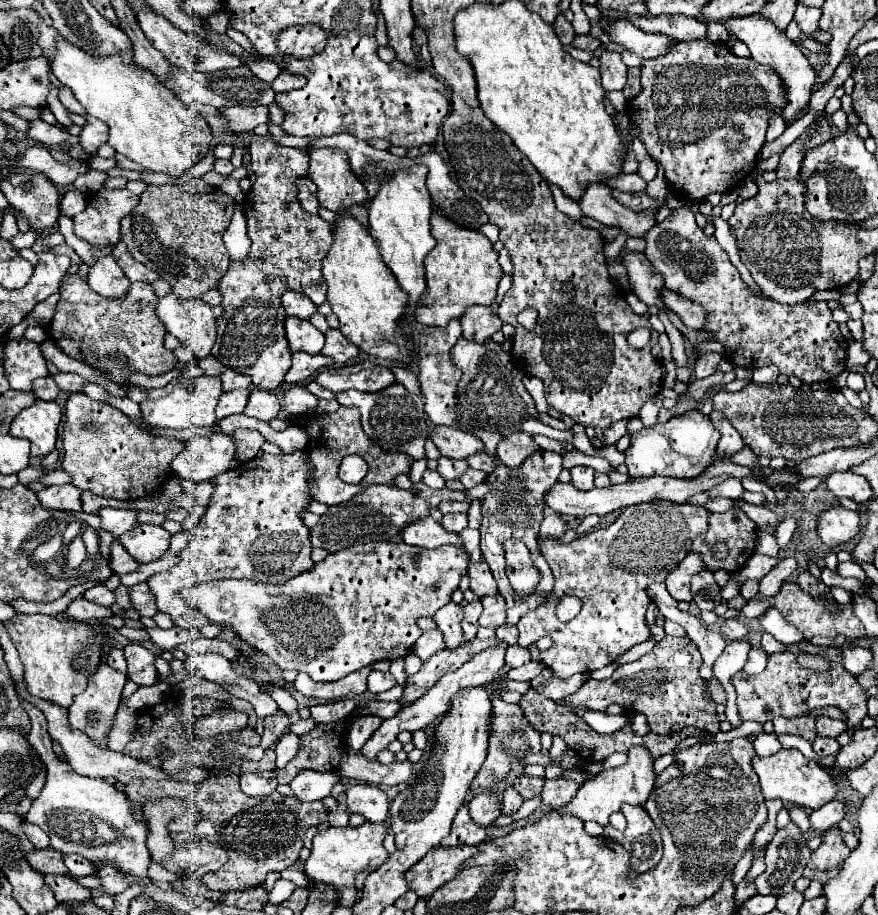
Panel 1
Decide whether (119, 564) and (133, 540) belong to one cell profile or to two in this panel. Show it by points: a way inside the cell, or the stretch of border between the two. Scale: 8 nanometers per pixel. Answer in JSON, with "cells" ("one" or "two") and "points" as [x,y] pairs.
{"cells":"two","points":[[118,540],[124,546],[124,549],[128,551],[128,553],[138,563],[141,564]]}

